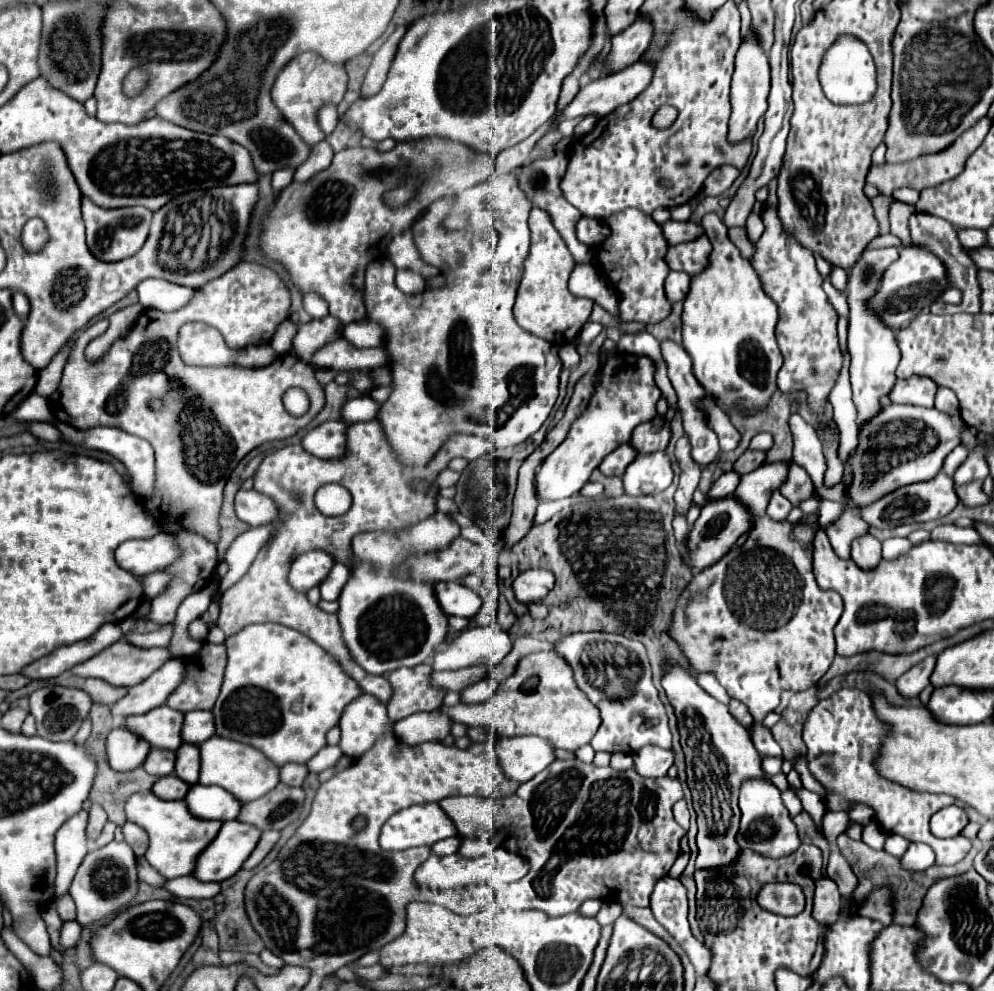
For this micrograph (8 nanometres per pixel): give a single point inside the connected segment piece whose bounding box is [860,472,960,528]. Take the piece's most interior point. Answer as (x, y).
(924, 501)

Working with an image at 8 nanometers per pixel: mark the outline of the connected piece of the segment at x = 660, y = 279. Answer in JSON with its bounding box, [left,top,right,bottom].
[598,208,672,324]

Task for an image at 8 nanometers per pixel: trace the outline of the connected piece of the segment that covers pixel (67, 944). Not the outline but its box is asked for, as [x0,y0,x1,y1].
[60,922,80,948]

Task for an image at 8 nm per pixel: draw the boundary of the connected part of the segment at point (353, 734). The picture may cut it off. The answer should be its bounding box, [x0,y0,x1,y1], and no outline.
[340,694,392,758]

